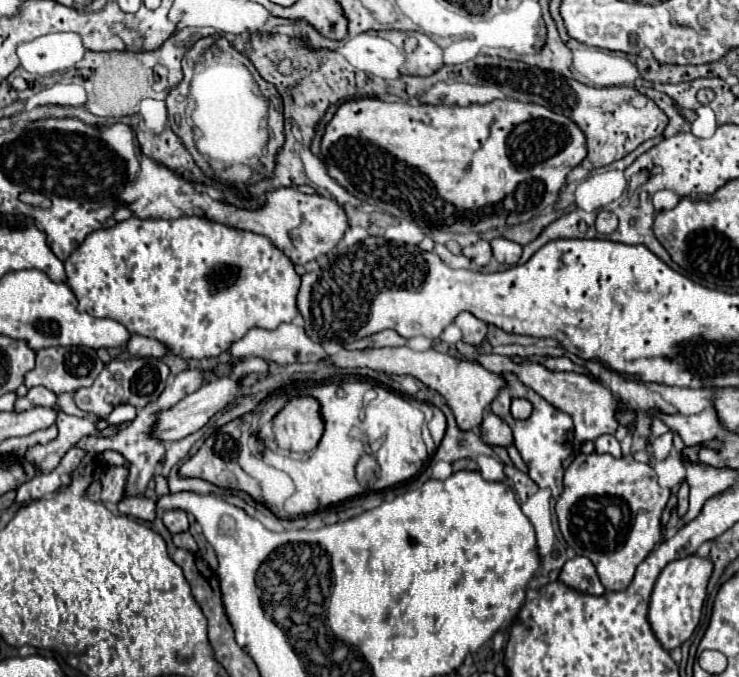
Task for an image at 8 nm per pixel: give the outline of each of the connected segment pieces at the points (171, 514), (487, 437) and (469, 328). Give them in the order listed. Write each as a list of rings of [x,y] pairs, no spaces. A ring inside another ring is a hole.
[[[173,509],[173,511],[165,511],[163,515],[163,523],[171,533],[183,533],[189,529],[189,517],[185,511],[181,509]]]
[[[487,413],[485,419],[483,419],[483,425],[481,425],[481,439],[487,443],[487,445],[501,445],[501,447],[507,447],[513,443],[513,435],[511,435],[511,429],[509,425],[505,425],[505,421],[501,417],[497,417],[495,413]]]
[[[461,311],[455,321],[453,321],[461,331],[463,331],[463,341],[471,343],[471,345],[481,345],[481,341],[487,335],[487,323],[477,319],[475,315],[471,315],[469,311]]]

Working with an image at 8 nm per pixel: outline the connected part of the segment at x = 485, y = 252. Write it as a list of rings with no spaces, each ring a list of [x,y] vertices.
[[[479,239],[477,243],[463,247],[463,255],[465,255],[465,257],[469,257],[475,265],[485,267],[485,265],[489,263],[489,259],[491,259],[491,247],[489,247],[489,243],[487,243],[487,241]]]

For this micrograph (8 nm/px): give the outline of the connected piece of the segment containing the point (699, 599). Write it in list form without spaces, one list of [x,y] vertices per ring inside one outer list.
[[[687,555],[683,559],[671,561],[657,577],[649,605],[649,623],[667,651],[679,647],[695,631],[707,595],[707,581],[711,577],[711,571],[713,563],[709,563],[709,557]]]

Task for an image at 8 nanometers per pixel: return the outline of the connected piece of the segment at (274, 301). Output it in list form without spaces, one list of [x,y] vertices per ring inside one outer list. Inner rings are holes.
[[[131,217],[123,223],[117,223],[111,229],[99,229],[93,231],[83,243],[81,247],[77,247],[73,251],[73,255],[69,255],[69,259],[65,261],[65,273],[67,273],[67,285],[71,287],[71,291],[75,293],[77,301],[79,301],[79,311],[89,311],[89,315],[97,315],[97,317],[109,317],[119,321],[121,325],[125,325],[131,333],[139,333],[145,337],[153,337],[157,341],[161,341],[169,353],[179,355],[183,359],[205,359],[205,357],[217,357],[225,351],[229,351],[229,345],[235,343],[237,339],[241,339],[249,329],[253,327],[261,327],[261,329],[277,329],[281,323],[289,323],[295,315],[297,315],[297,291],[301,285],[301,277],[295,273],[293,263],[263,235],[251,233],[251,231],[235,231],[227,225],[219,225],[219,223],[209,223],[207,219],[201,217],[181,217],[181,219],[137,219]],[[219,269],[227,269],[229,271],[229,279],[213,279],[213,273]]]

